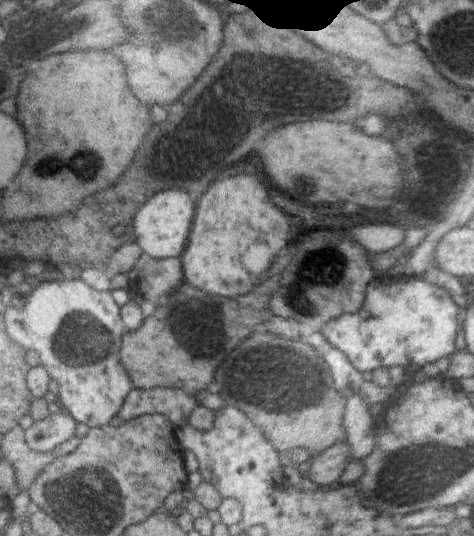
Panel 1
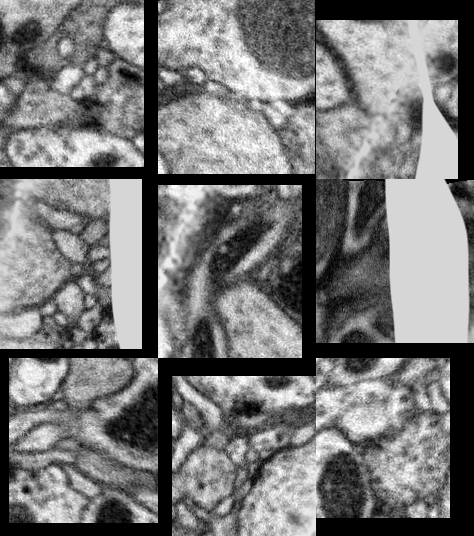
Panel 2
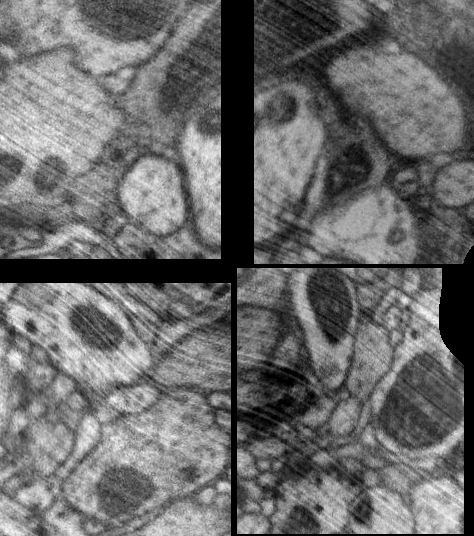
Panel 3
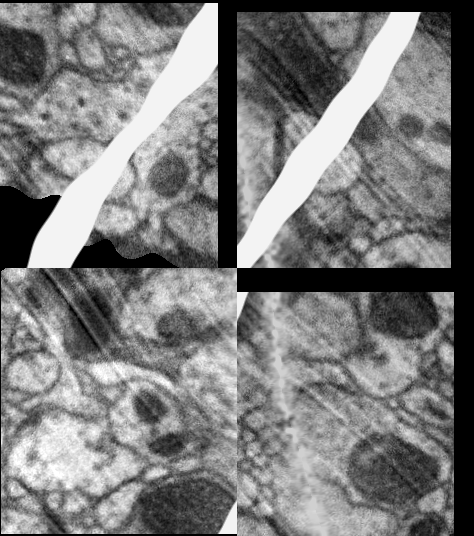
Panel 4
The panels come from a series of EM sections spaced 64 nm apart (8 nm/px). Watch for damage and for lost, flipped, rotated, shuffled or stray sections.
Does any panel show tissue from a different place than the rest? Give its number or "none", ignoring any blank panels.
none

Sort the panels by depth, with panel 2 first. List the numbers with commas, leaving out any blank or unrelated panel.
2, 3, 1, 4

